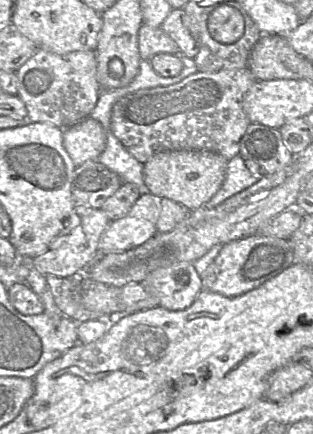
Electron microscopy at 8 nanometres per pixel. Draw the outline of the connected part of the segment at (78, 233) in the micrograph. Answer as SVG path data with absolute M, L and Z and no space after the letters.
M81 205L76 206L76 213L80 224L69 234L55 239L48 251L33 258L33 266L43 275L68 277L88 267L100 256L99 239L112 220L101 209Z

